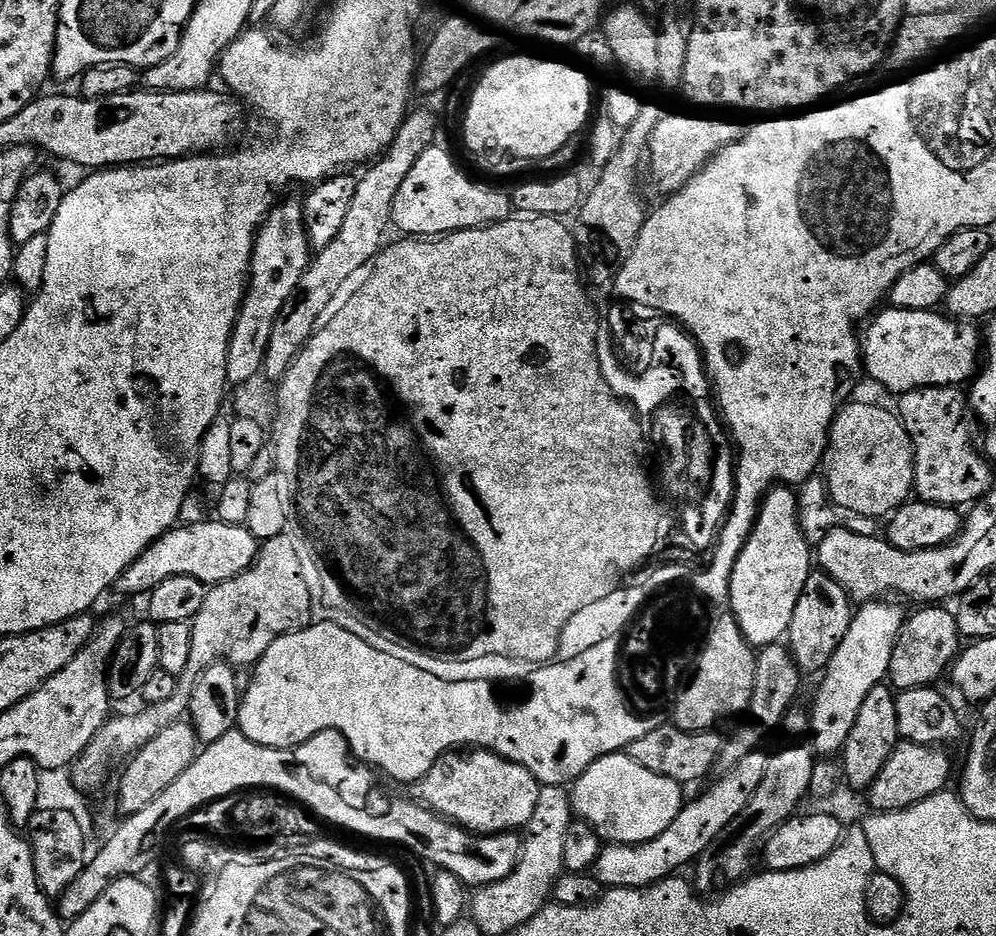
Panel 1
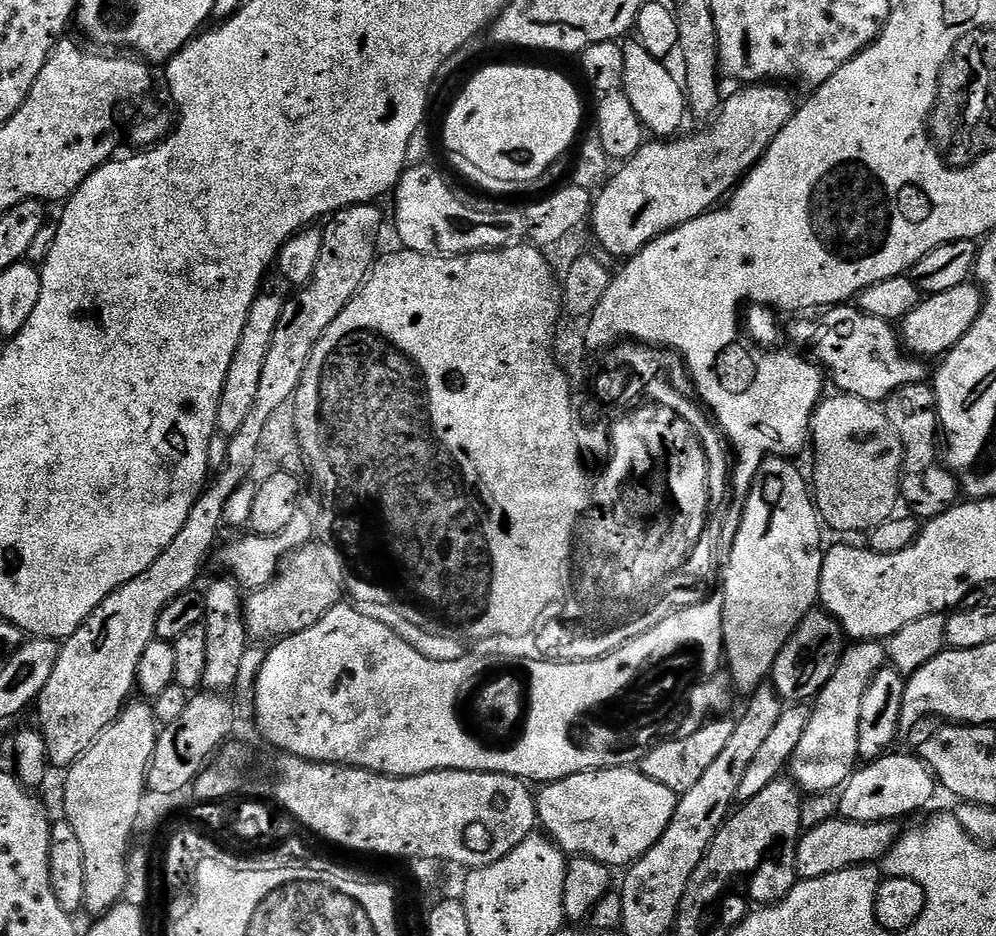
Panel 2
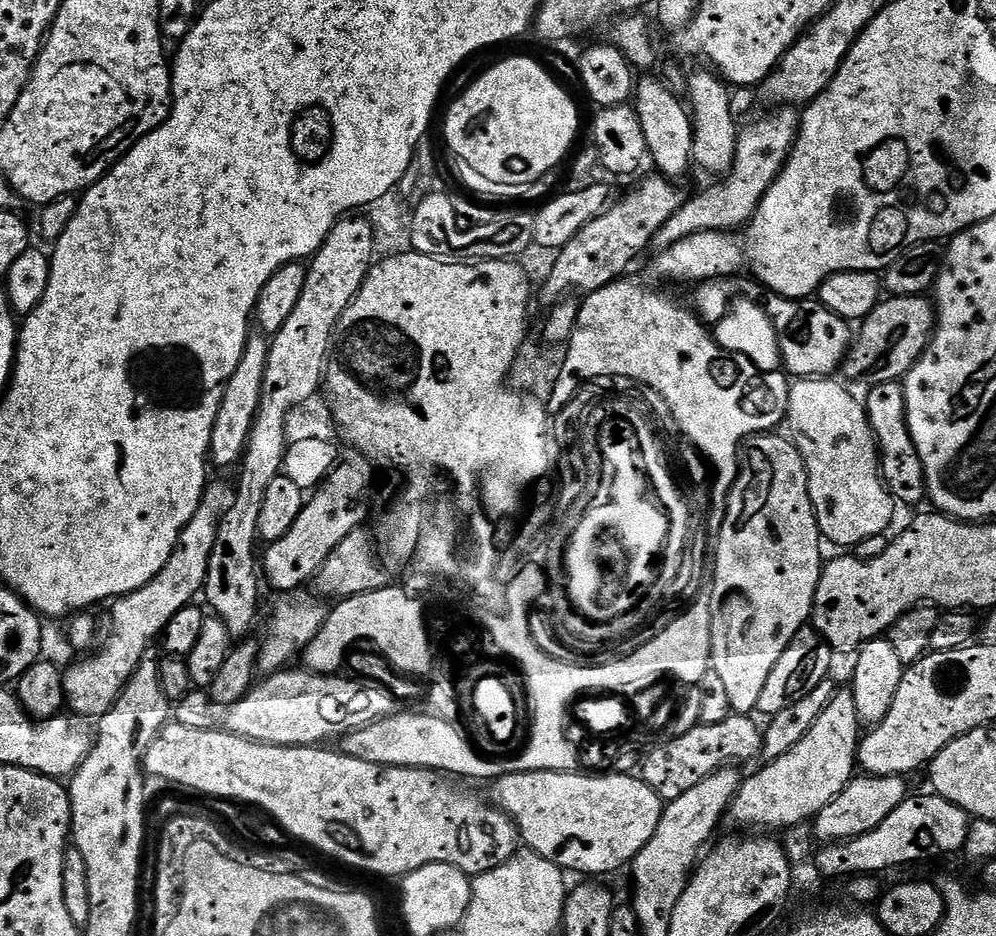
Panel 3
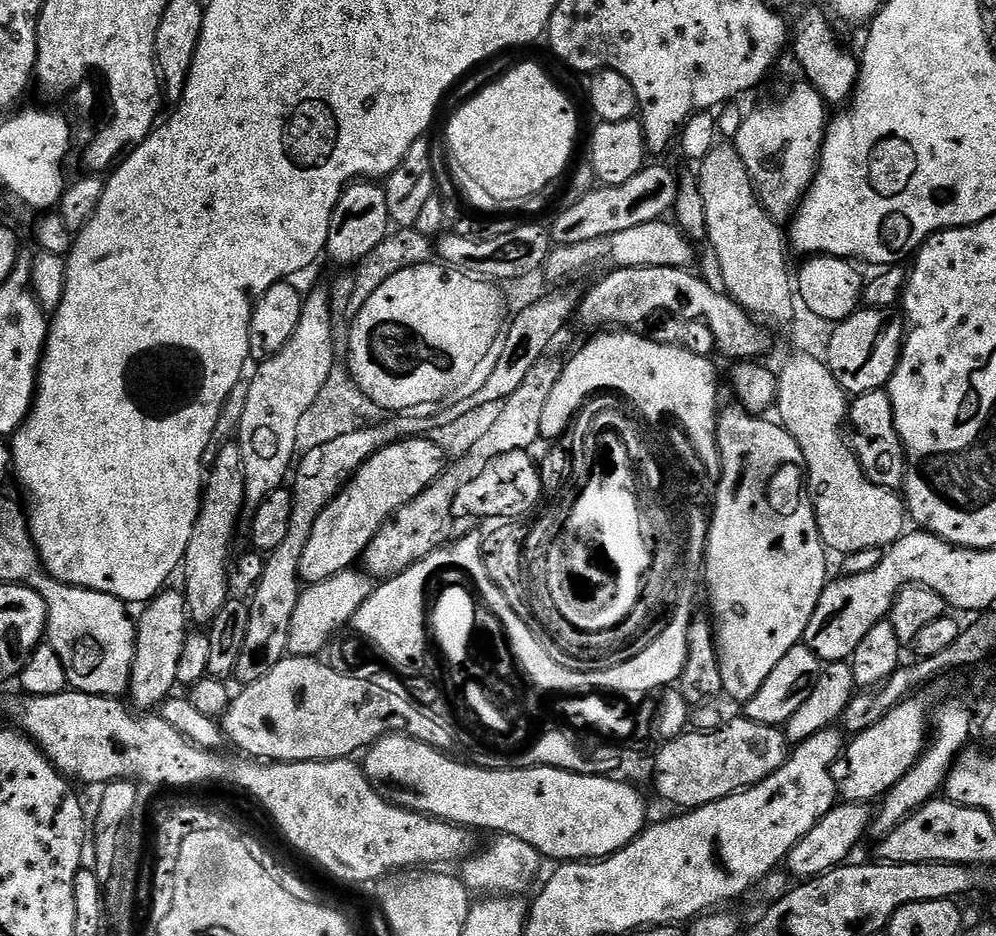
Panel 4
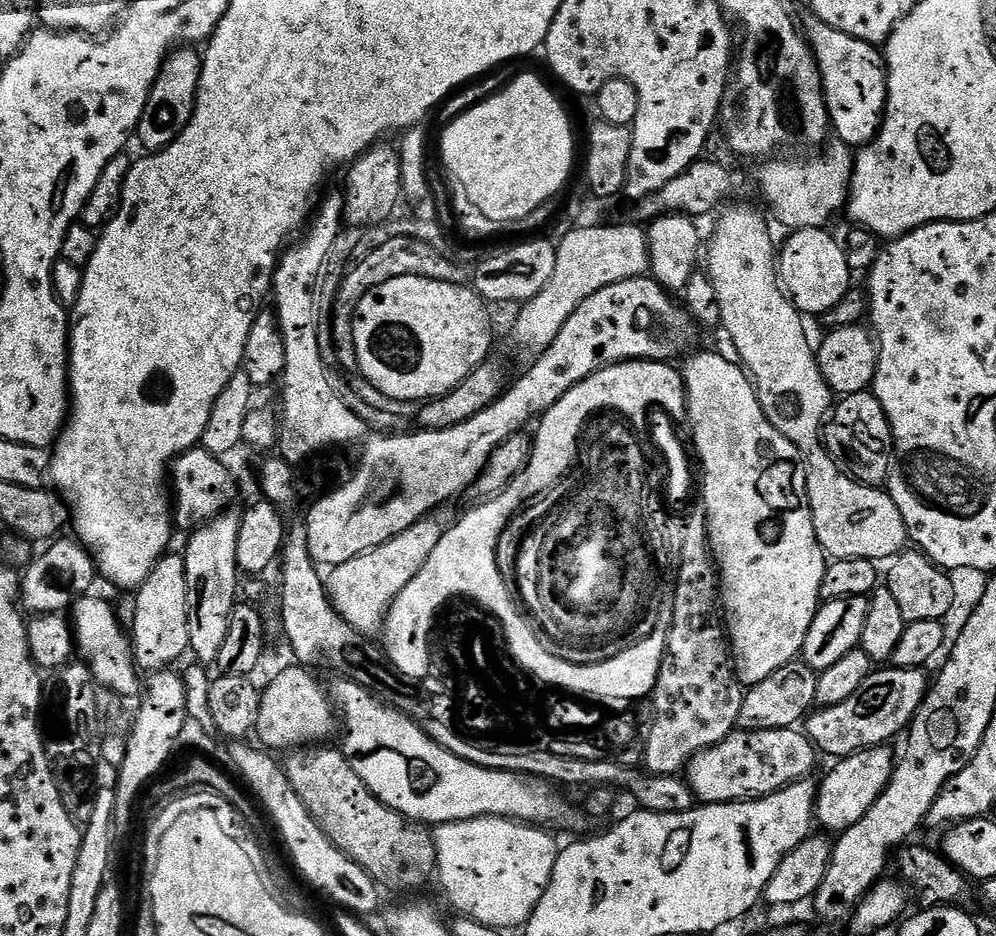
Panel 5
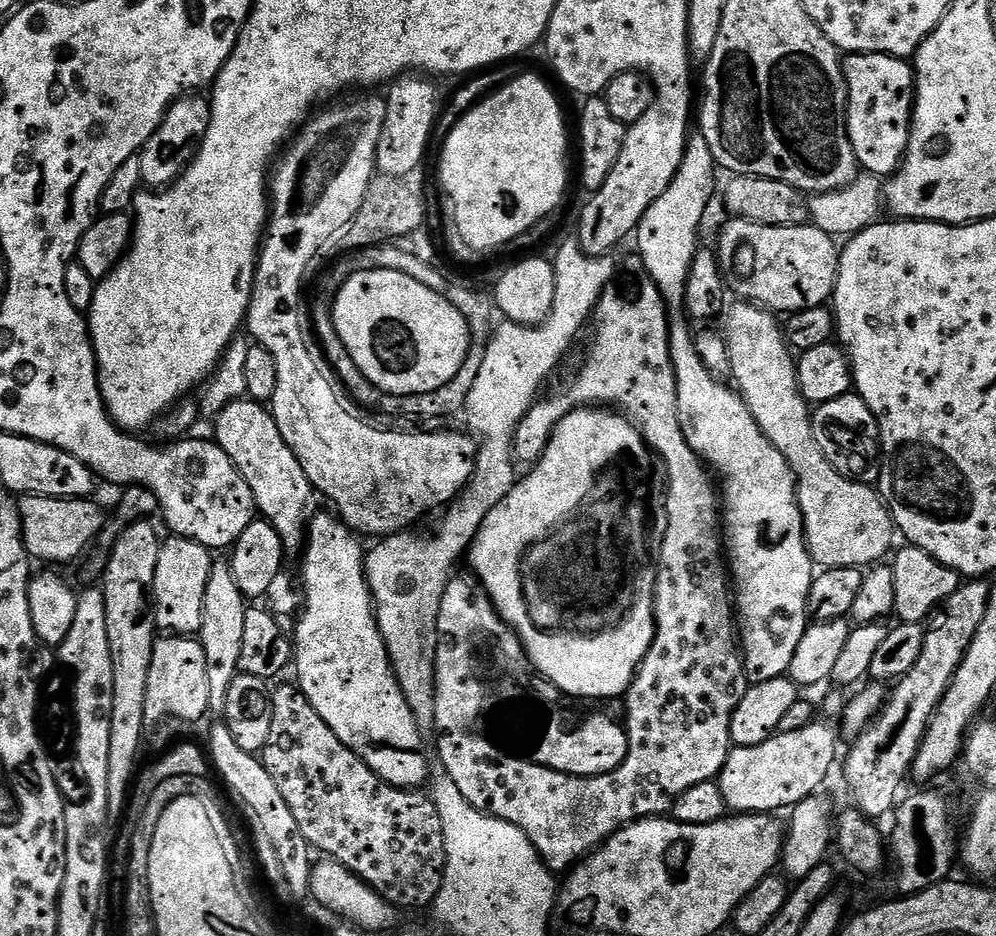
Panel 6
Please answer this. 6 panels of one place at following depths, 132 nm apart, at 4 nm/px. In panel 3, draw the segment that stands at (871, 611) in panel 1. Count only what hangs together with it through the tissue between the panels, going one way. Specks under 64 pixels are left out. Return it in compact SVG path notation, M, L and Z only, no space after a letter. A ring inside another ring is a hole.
M841 687L794 750L782 754L782 758L767 761L765 768L758 769L741 783L732 799L730 820L732 816L733 822L741 824L744 830L785 830L811 821L854 778L861 739L862 725L854 706L854 694L851 687Z

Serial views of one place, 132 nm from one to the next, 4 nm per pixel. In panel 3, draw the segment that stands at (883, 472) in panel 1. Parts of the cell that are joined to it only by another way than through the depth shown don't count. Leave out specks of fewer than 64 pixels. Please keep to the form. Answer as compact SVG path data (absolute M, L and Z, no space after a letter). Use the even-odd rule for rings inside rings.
M800 378L795 381L788 389L788 415L786 417L787 427L792 427L796 431L794 435L794 443L797 450L802 454L804 465L806 466L806 474L808 475L808 493L810 494L810 502L812 509L816 515L816 521L820 527L821 537L825 541L828 540L832 544L837 544L840 550L855 549L857 544L866 542L866 538L874 538L875 536L885 535L892 524L892 515L898 509L897 501L892 499L892 495L888 493L888 488L884 485L884 478L880 475L880 450L876 447L876 435L872 433L872 427L868 421L868 410L863 403L860 404L839 384L836 378Z

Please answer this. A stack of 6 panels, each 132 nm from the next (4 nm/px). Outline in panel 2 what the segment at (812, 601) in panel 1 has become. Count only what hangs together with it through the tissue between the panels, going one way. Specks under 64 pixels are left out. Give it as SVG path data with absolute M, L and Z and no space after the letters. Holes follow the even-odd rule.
M813 610L802 618L792 637L782 646L770 673L770 683L784 702L808 702L834 674L846 637L840 624L828 612Z

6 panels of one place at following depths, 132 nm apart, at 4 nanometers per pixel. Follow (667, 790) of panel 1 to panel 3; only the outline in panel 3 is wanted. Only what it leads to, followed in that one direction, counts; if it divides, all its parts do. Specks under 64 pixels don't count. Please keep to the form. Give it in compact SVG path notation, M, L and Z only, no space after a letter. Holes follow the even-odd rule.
M509 772L507 776L499 777L491 785L492 796L491 803L495 804L500 811L516 823L516 830L521 841L524 840L529 849L538 854L542 854L542 858L546 858L550 862L554 862L559 868L564 869L565 873L585 872L585 877L600 878L603 872L616 872L620 867L631 865L636 859L636 855L642 850L642 846L646 846L646 842L650 842L650 838L654 838L654 830L658 830L658 822L660 815L664 812L664 804L660 795L654 790L650 790L650 786L644 783L643 779L637 778L632 774L581 774L578 772Z

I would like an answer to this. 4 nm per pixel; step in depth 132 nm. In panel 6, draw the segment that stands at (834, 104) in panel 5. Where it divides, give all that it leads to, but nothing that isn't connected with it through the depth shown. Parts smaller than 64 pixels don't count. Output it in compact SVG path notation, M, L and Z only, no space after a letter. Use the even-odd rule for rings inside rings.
M886 54L845 55L844 81L848 91L846 126L856 163L865 173L890 178L900 169L910 142L914 103L914 68L908 60Z

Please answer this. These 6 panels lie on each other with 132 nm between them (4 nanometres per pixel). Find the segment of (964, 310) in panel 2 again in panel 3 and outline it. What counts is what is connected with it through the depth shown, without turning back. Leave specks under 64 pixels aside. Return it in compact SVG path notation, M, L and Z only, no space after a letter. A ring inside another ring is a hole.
M927 295L888 296L881 299L880 305L859 325L854 343L848 350L848 357L842 365L843 375L852 380L861 380L864 386L900 380L907 376L913 366L920 361L920 355L931 345L932 334L936 331L936 310L933 301Z

